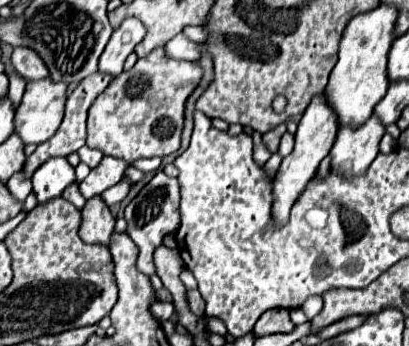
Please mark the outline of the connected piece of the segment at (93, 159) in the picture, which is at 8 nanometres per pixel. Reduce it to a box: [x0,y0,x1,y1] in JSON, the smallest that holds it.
[77,145,103,169]

